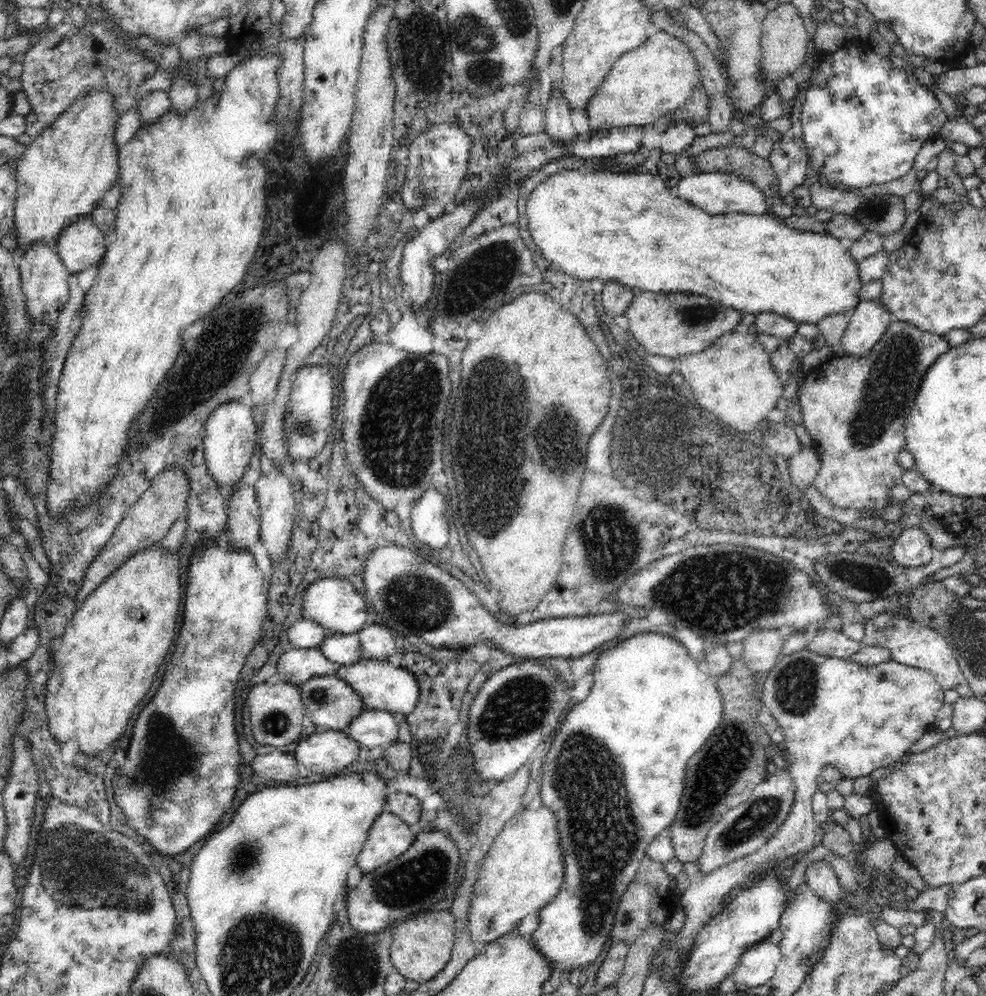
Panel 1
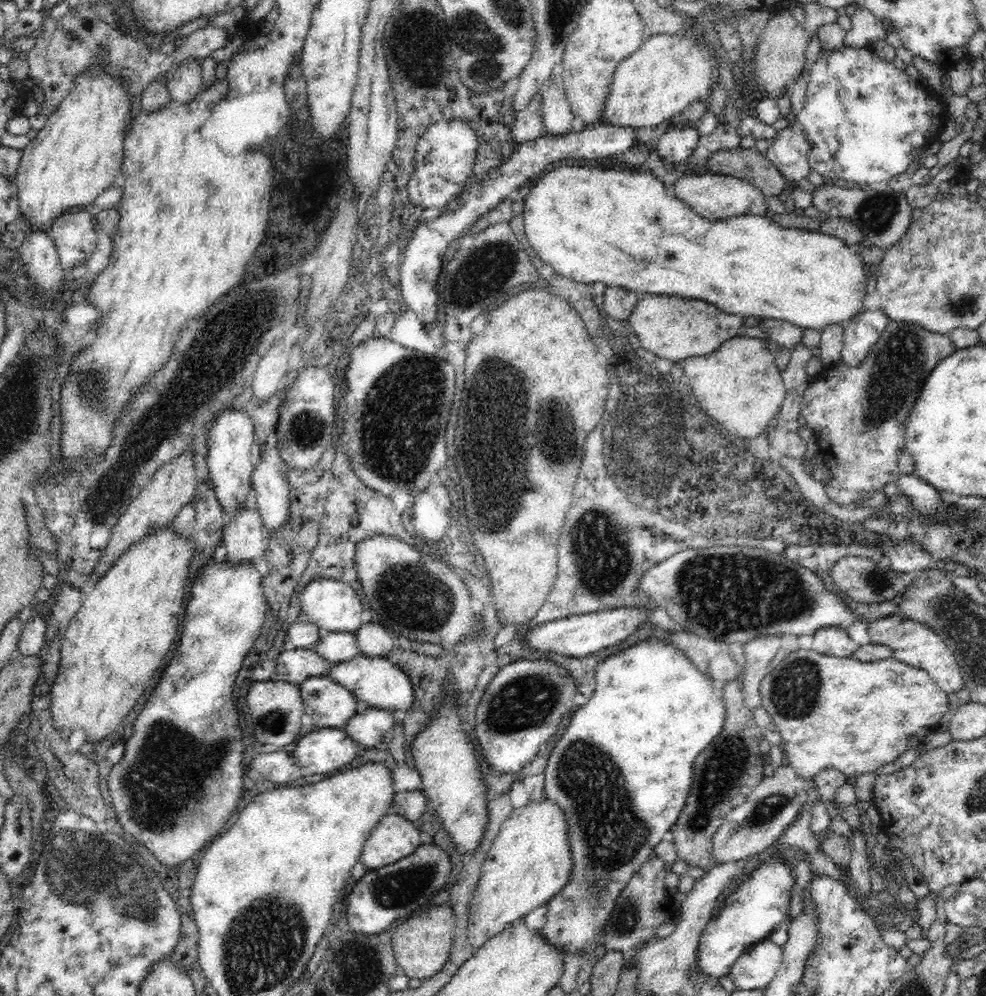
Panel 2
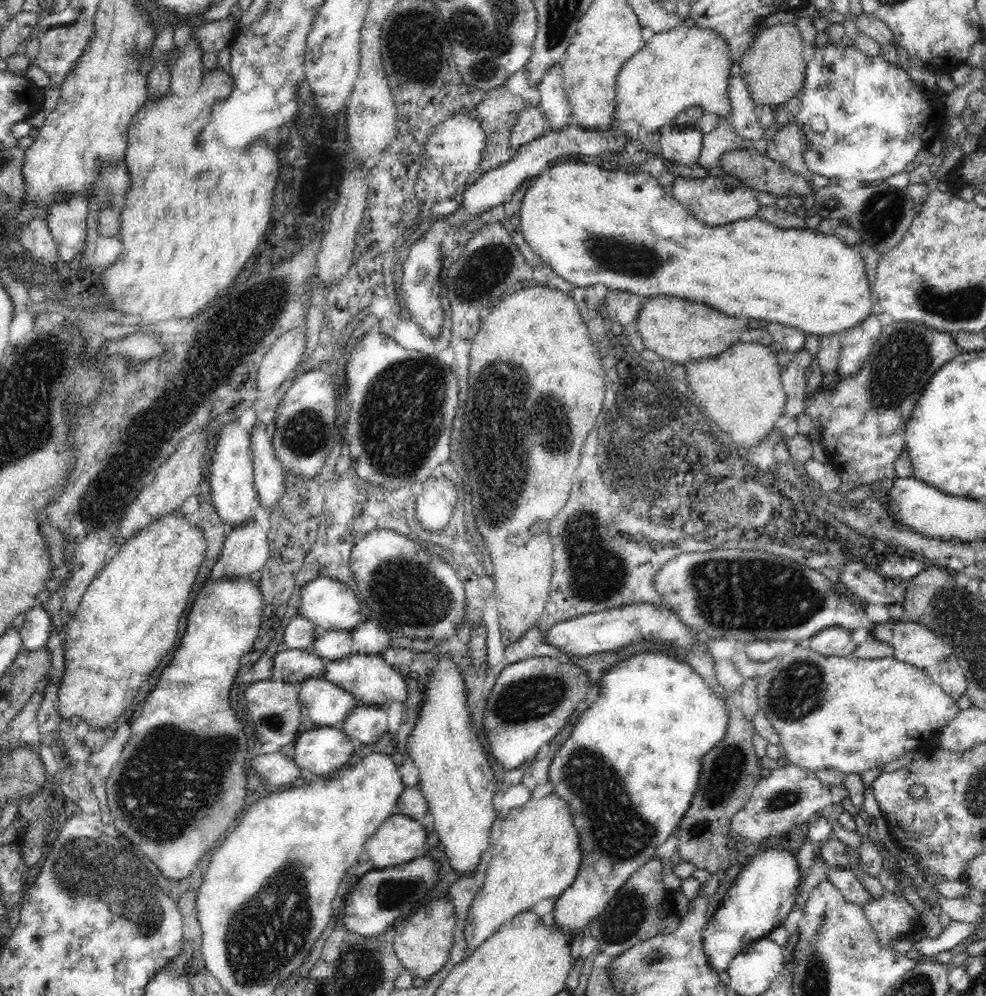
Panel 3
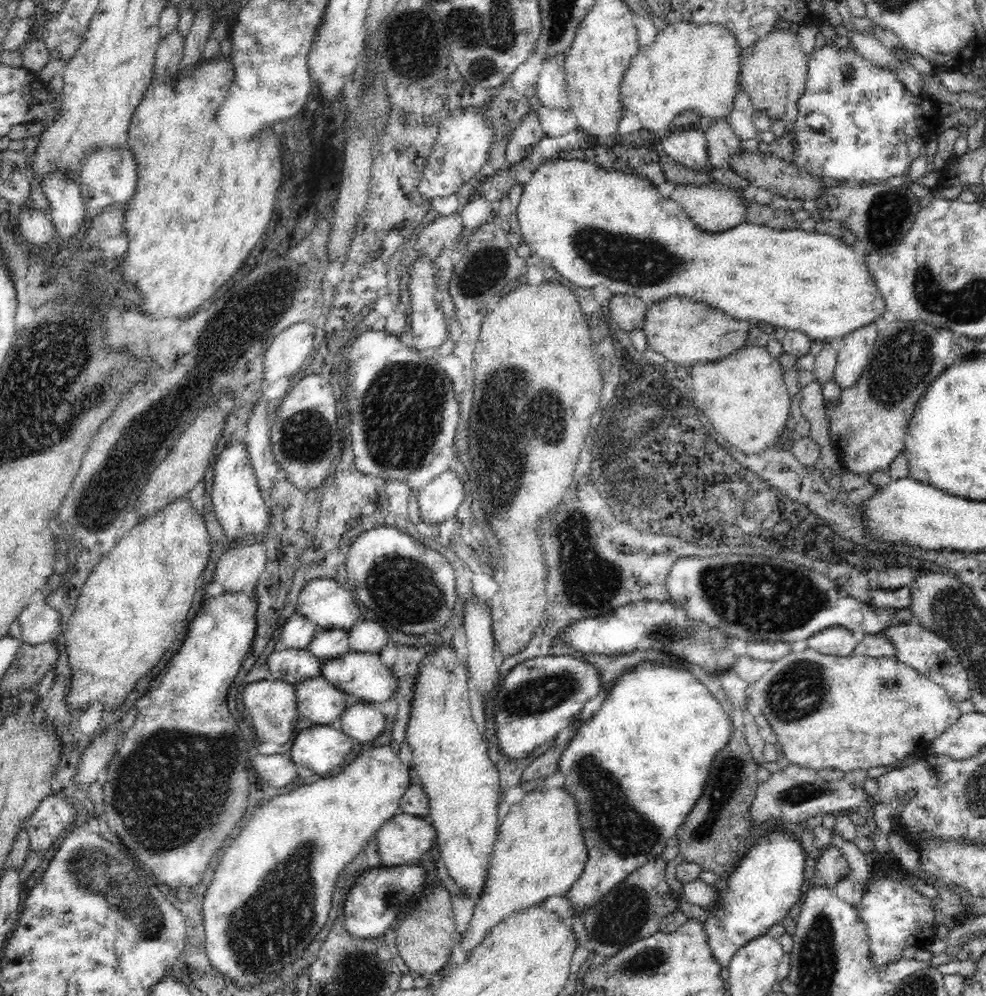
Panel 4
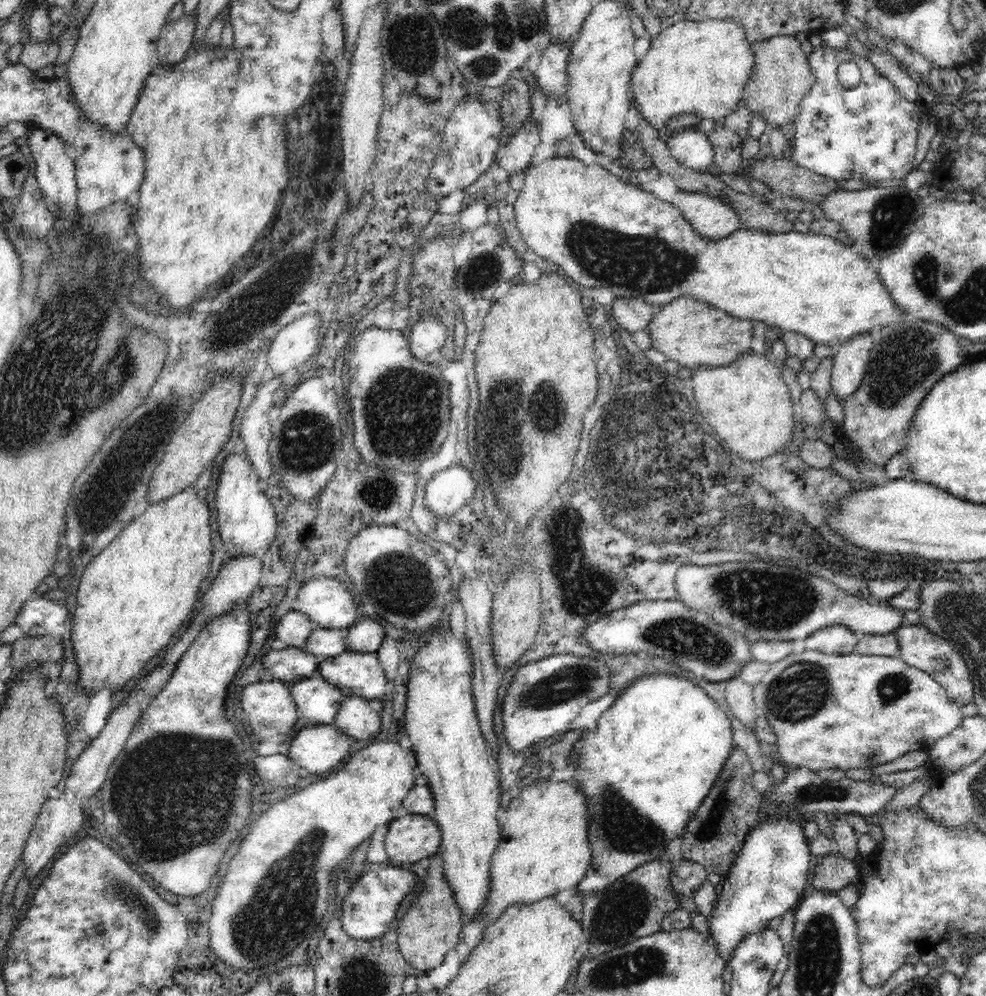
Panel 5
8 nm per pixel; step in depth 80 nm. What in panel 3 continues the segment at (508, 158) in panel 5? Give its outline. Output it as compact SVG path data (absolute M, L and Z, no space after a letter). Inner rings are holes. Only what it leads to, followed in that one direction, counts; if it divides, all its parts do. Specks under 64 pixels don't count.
M537 107L531 112L521 114L514 125L511 138L509 139L510 158L516 154L518 148L544 136L545 131L544 118L542 118L540 108Z

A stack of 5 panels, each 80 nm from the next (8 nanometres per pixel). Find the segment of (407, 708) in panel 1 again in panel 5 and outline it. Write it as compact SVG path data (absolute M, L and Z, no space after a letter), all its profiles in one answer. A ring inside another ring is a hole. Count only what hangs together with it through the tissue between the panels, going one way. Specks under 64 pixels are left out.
M344 651L338 656L320 660L318 672L328 684L339 687L352 697L361 697L368 700L383 700L389 696L392 681L384 674L376 653Z

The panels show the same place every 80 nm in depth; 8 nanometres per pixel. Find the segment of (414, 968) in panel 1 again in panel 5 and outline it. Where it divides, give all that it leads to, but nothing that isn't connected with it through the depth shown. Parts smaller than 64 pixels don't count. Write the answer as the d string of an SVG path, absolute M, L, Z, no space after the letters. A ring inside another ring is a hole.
M437 851L429 857L429 867L416 867L424 873L424 889L417 900L411 904L398 926L398 946L403 957L420 972L428 973L440 966L446 954L458 944L464 924L463 915L453 896L453 891L446 886L442 856Z

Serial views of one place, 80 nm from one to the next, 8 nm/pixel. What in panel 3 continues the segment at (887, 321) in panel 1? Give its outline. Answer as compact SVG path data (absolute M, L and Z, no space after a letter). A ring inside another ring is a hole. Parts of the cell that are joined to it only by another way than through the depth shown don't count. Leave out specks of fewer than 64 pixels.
M869 314L860 324L842 331L840 335L841 354L837 372L840 378L854 376L872 353L882 332L878 314Z

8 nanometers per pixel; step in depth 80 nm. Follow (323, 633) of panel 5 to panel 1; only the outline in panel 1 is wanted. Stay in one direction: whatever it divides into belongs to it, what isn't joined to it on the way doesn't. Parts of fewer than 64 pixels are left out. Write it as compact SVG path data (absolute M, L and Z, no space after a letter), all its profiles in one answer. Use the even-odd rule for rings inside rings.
M338 633L326 634L321 646L322 653L337 665L348 665L356 660L362 660L362 643L358 633L344 635Z

